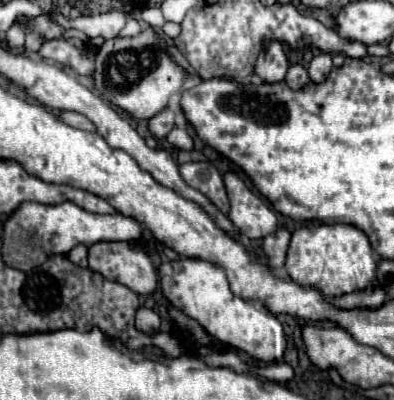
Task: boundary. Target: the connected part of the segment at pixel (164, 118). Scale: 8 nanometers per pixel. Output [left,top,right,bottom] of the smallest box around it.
[149,107,175,139]

